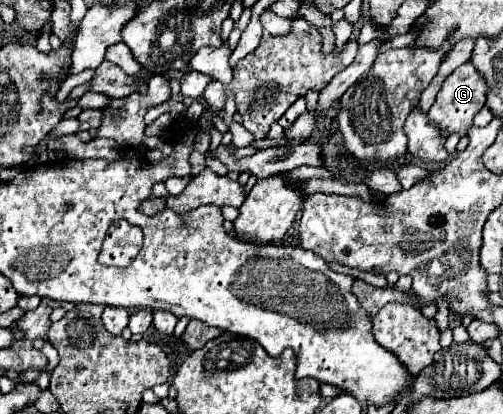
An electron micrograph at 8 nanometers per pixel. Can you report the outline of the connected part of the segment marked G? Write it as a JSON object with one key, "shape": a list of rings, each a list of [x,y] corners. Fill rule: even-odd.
{"shape":[[[466,62],[460,68],[456,68],[442,84],[442,88],[436,96],[436,102],[432,104],[432,108],[428,112],[428,120],[438,126],[440,134],[444,134],[444,136],[458,134],[460,138],[464,138],[468,134],[468,130],[472,128],[472,118],[478,114],[478,110],[484,104],[486,104],[486,82],[476,72],[476,68],[470,62]]]}

